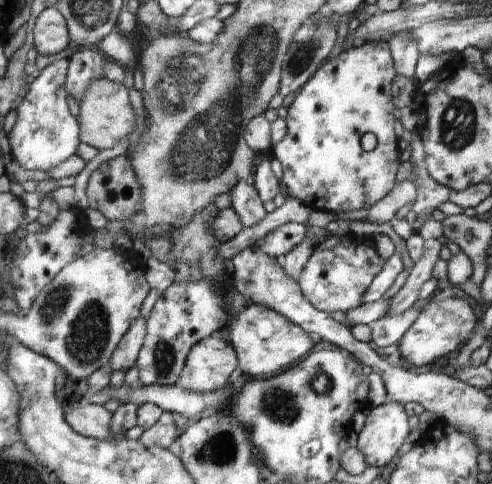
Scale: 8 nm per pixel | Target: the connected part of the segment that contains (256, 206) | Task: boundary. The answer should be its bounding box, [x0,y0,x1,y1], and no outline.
[231,183,266,227]

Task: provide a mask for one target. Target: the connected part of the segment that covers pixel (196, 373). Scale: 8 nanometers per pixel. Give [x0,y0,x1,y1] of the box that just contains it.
[179,326,237,393]

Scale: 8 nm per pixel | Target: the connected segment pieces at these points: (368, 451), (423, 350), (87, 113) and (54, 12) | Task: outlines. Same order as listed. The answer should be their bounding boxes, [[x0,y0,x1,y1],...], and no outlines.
[[356,401,410,466],[399,297,476,368],[78,77,136,149],[34,8,72,56]]

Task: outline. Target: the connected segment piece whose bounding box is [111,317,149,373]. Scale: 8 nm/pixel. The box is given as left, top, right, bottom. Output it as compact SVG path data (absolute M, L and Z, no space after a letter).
M139 318L136 325L129 330L117 352L111 360L111 368L114 370L123 370L125 373L132 370L137 365L141 350L144 348L149 319Z

